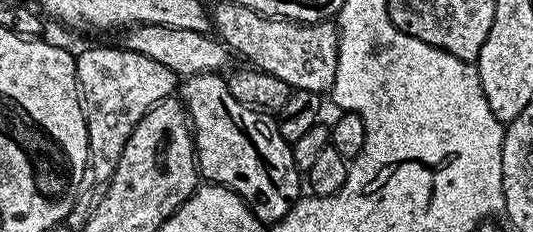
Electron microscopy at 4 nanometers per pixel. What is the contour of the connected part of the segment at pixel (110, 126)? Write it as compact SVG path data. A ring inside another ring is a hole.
M93 49L90 53L76 54L77 87L89 140L87 181L98 187L108 185L113 177L123 147L127 147L127 139L131 139L131 131L135 131L139 119L179 85L177 74L163 67L163 63L155 63L155 59L147 59L142 53L120 52L104 53L101 49Z

